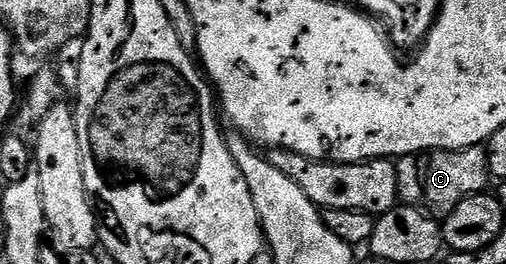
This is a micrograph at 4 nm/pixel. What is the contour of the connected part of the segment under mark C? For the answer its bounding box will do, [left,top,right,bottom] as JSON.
[395,147,490,214]

